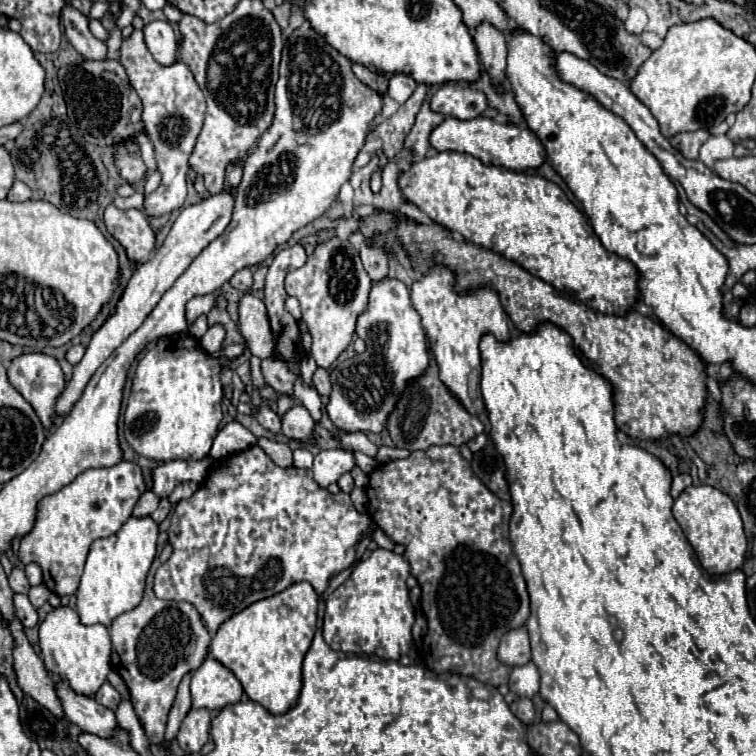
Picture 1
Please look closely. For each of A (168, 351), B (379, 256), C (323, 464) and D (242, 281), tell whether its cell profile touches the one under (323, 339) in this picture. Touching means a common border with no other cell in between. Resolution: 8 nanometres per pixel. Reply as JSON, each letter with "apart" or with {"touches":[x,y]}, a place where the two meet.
{"A":"apart","B":{"touches":[364,268]},"C":"apart","D":"apart"}

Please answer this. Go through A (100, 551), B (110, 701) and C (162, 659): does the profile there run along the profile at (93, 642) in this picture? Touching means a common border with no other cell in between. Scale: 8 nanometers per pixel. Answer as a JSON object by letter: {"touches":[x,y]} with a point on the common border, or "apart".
{"A":{"touches":[86,624]},"B":{"touches":[99,688]},"C":{"touches":[110,649]}}

